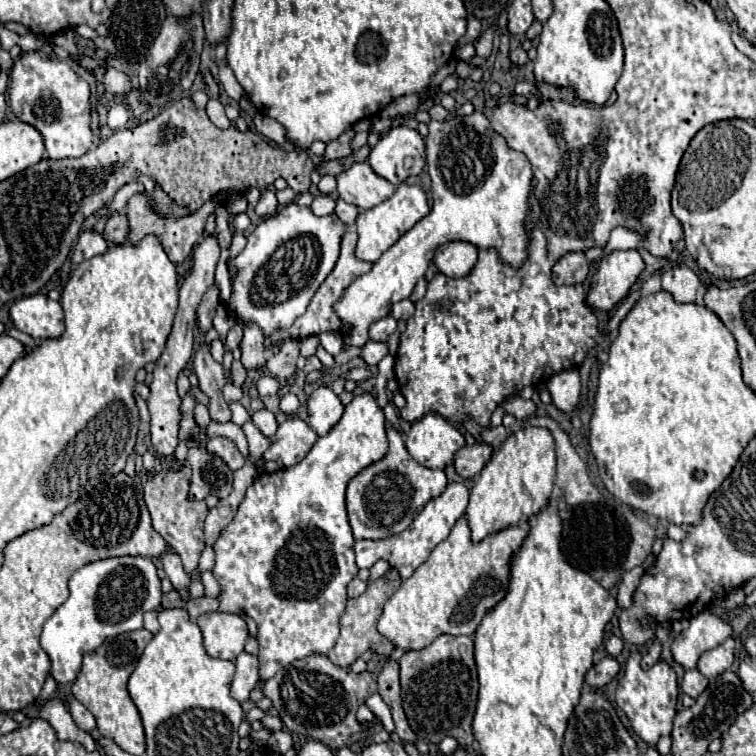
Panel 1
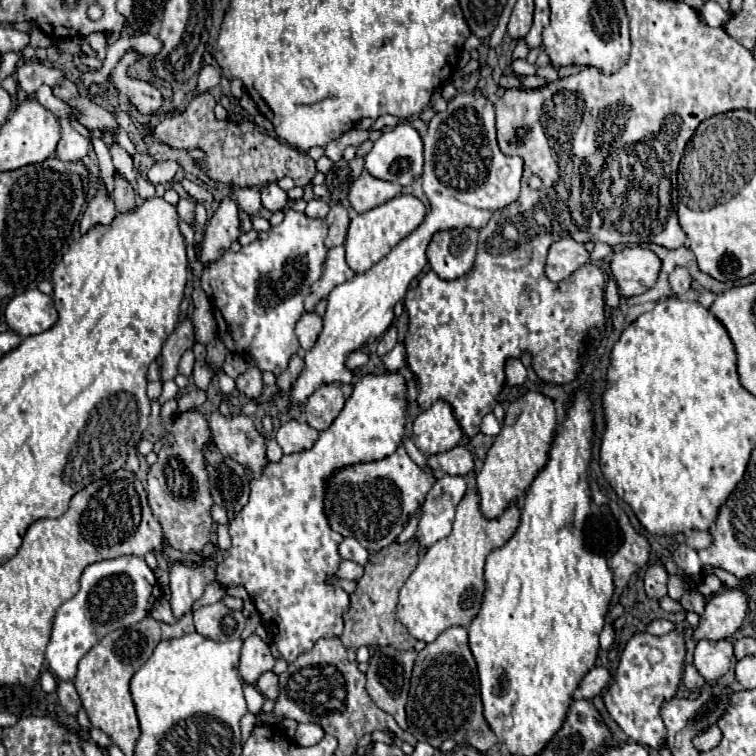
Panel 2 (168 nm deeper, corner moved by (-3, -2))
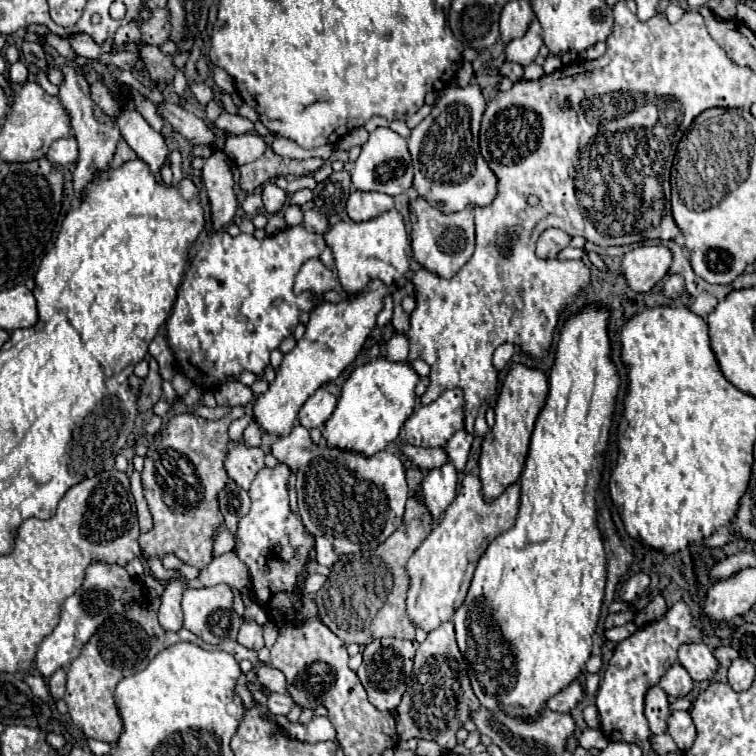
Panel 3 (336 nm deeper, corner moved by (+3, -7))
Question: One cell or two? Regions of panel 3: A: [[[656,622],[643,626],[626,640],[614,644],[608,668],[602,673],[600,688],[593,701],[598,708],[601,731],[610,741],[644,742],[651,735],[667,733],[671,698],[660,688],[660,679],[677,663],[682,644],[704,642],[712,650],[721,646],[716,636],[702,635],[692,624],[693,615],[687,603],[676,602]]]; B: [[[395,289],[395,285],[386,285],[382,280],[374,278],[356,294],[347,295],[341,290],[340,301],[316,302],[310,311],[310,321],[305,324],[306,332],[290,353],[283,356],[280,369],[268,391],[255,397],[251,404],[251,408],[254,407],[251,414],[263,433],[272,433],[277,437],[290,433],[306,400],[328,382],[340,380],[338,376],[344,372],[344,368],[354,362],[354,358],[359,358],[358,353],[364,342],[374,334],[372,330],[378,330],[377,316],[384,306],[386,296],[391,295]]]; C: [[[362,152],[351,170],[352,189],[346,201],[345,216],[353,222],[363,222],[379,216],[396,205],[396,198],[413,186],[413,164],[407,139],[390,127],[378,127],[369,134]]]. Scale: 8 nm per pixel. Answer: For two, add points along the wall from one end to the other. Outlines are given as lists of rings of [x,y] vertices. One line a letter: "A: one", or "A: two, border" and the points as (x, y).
A: two, border (658, 685), (654, 685), (645, 694), (644, 699), (644, 714), (651, 734)
B: one
C: two, border (353, 187), (368, 191), (382, 191), (395, 198)

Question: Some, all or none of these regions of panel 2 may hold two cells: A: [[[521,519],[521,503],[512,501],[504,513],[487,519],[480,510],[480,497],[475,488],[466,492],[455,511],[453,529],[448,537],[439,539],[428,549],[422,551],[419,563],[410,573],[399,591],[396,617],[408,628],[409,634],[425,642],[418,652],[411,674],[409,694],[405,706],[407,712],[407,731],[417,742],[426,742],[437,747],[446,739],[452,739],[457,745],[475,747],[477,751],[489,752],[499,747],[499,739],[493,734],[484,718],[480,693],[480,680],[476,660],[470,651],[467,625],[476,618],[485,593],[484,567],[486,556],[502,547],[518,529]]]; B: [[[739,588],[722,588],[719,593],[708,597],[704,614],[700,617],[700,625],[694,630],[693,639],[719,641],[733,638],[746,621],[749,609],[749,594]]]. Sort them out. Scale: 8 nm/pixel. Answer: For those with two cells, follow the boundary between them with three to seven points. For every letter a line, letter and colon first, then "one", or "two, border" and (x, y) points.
A: two, border (466, 627), (460, 624), (452, 624), (425, 644)
B: one

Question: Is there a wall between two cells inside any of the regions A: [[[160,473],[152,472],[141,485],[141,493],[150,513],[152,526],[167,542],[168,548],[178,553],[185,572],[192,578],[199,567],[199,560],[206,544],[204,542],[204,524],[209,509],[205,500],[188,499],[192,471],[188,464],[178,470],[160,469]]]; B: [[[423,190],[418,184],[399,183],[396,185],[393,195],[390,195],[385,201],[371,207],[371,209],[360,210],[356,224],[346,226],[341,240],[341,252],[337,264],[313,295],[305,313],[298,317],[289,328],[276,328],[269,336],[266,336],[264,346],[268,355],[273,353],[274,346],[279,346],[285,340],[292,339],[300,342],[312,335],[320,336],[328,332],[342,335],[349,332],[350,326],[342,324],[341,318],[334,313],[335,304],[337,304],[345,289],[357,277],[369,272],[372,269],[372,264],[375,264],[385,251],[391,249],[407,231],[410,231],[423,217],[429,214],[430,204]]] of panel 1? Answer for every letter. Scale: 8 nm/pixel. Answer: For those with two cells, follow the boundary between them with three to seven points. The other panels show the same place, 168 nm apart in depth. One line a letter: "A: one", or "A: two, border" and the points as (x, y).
A: one
B: two, border (356, 224), (357, 239), (354, 253), (362, 260), (372, 263)

